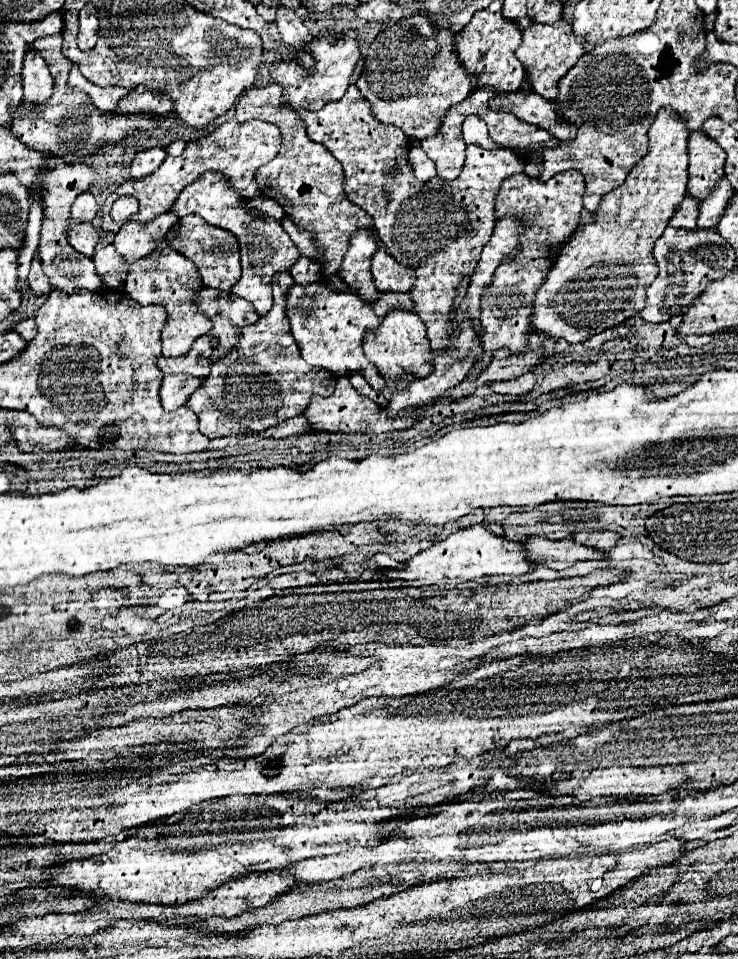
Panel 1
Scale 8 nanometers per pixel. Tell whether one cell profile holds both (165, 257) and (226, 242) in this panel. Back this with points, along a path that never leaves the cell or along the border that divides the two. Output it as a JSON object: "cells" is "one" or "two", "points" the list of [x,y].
{"cells":"two","points":[[165,238],[172,249],[187,257],[191,264],[195,265],[203,286]]}

